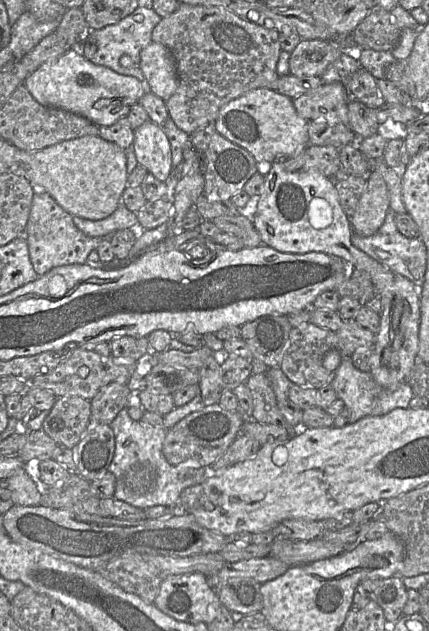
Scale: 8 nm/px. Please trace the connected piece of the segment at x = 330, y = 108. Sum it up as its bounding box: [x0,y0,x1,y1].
[292,82,350,126]

